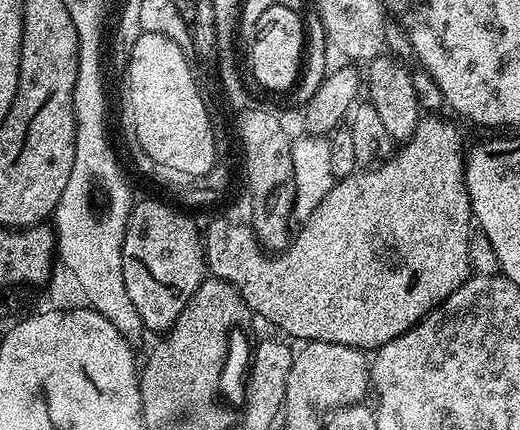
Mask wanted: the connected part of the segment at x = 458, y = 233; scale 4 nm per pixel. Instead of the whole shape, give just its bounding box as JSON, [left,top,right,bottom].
[203,113,474,353]

